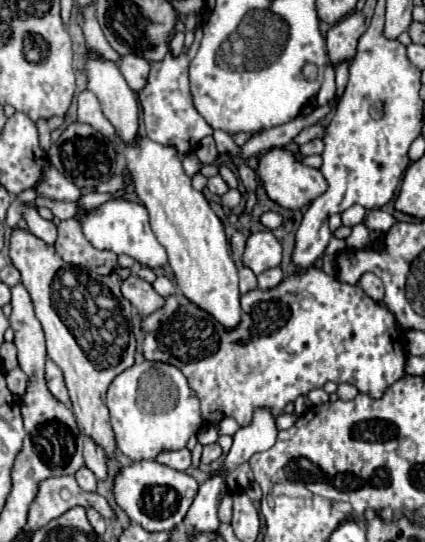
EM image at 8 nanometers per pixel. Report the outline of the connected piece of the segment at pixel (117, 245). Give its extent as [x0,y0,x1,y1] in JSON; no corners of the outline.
[76,200,168,268]

